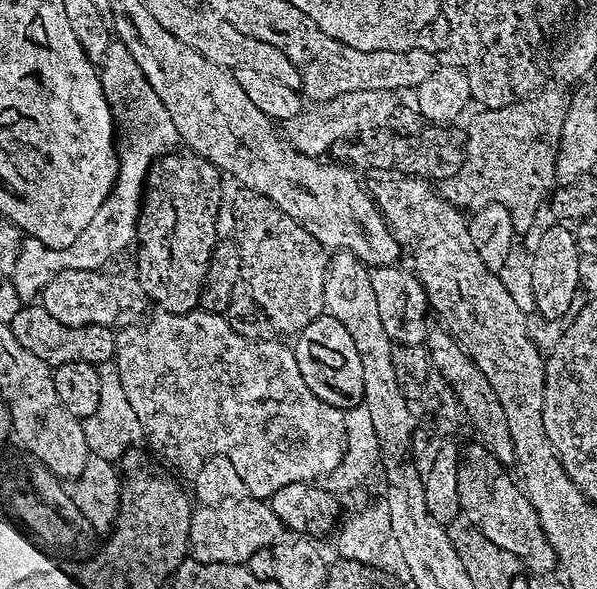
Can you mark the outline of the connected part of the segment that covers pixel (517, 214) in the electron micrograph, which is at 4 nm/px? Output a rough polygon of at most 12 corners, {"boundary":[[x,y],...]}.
{"boundary":[[564,98],[479,111],[443,198],[534,223],[555,183]]}

